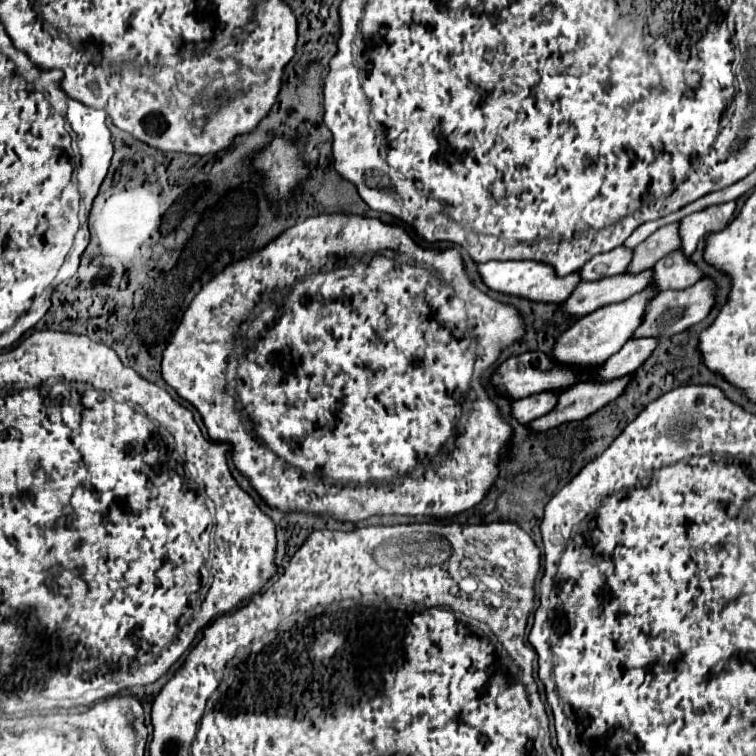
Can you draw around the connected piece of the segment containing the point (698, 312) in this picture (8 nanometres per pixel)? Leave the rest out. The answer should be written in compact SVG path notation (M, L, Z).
M702 279L692 287L686 287L682 291L662 291L646 305L646 317L642 317L642 323L638 325L638 331L634 331L632 339L640 337L672 337L676 333L682 333L684 329L696 325L702 321L714 305L714 283L710 279Z

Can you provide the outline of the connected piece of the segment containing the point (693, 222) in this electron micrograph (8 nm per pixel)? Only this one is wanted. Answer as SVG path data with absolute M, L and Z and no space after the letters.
M730 201L730 203L724 203L724 205L716 205L716 207L708 207L704 211L698 211L698 213L692 213L688 217L684 217L680 221L680 251L690 257L696 249L696 245L708 235L708 233L714 233L714 231L720 231L724 229L730 219L732 219L732 213L736 209L736 203Z

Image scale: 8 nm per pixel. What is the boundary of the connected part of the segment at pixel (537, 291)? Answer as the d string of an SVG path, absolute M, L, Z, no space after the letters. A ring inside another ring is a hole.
M488 261L488 263L478 265L478 273L488 289L506 293L506 295L524 297L538 303L562 303L580 283L580 277L574 273L562 279L562 277L556 277L552 267L544 263L534 263L534 261Z

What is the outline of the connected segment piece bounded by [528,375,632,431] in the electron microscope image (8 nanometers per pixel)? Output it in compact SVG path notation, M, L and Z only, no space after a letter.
M632 375L614 379L610 383L592 383L592 381L582 381L558 397L558 407L554 411L548 411L542 415L542 419L534 419L528 427L530 431L548 431L550 427L558 427L558 423L570 423L570 421L580 421L592 415L594 411L602 409L606 403L614 401L618 395L622 395L624 387Z

